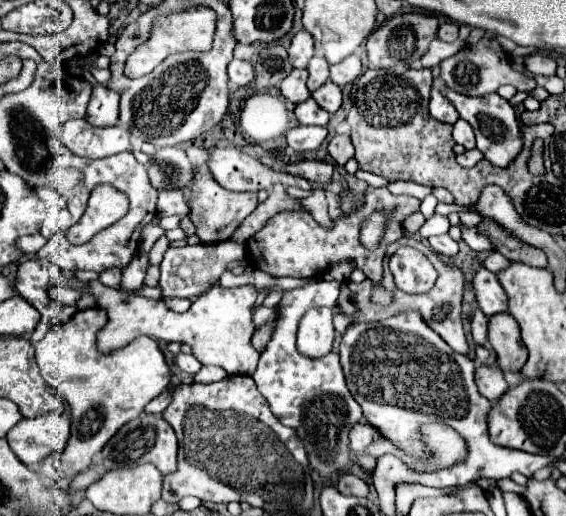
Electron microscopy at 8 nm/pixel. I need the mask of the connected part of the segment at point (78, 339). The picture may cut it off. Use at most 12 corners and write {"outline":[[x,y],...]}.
{"outline":[[99,307],[35,343],[41,377],[71,407],[65,453],[39,473],[75,477],[171,385],[159,343],[103,355]]}

